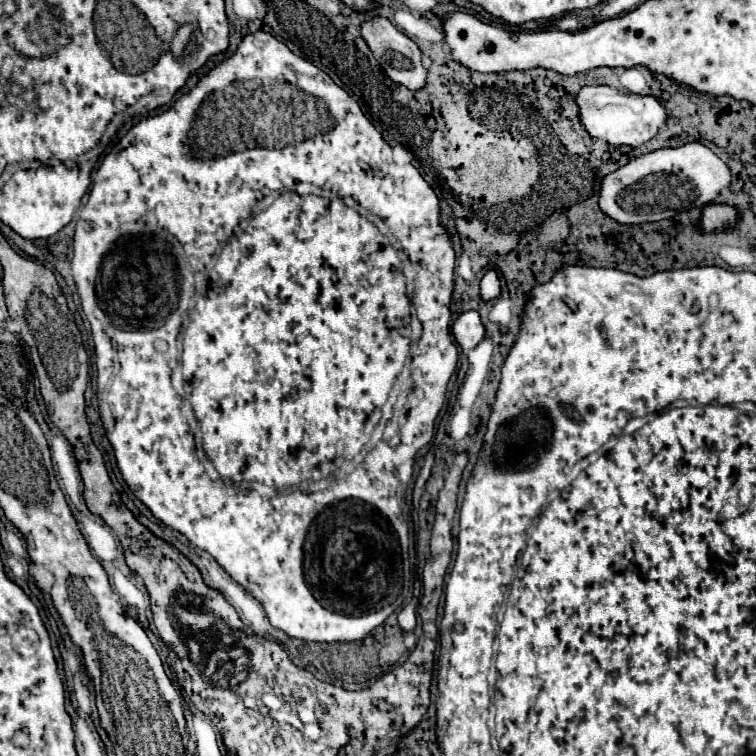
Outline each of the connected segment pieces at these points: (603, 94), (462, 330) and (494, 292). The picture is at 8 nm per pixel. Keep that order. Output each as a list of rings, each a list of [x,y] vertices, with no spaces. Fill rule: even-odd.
[[[591,85],[583,87],[577,95],[579,117],[591,137],[603,139],[611,145],[629,145],[641,147],[649,139],[657,135],[657,131],[665,125],[665,107],[655,97],[641,97],[633,93],[623,93],[607,85]]]
[[[465,311],[453,323],[453,337],[463,353],[469,353],[485,337],[485,327],[477,311]]]
[[[487,271],[485,277],[481,279],[481,297],[485,301],[491,301],[495,297],[499,297],[501,287],[499,287],[499,277],[495,271]]]

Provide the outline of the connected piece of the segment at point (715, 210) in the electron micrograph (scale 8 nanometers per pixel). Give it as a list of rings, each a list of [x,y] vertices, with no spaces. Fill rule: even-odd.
[[[707,205],[703,209],[701,225],[703,231],[715,231],[723,227],[733,227],[737,223],[735,219],[735,209],[731,205]]]

